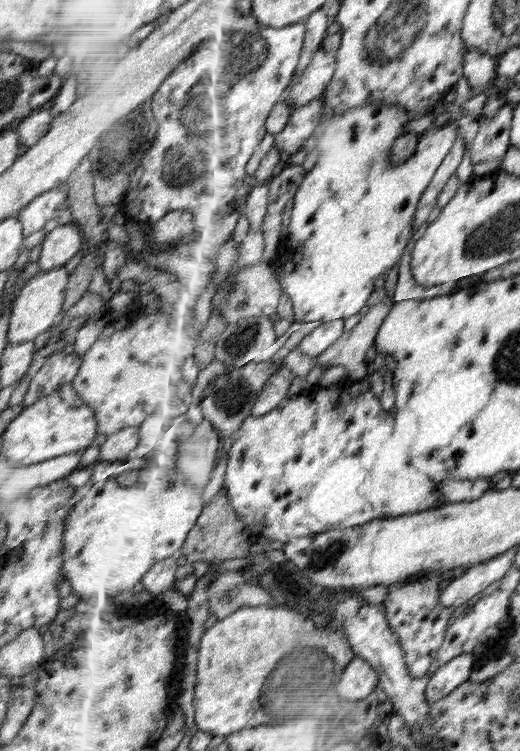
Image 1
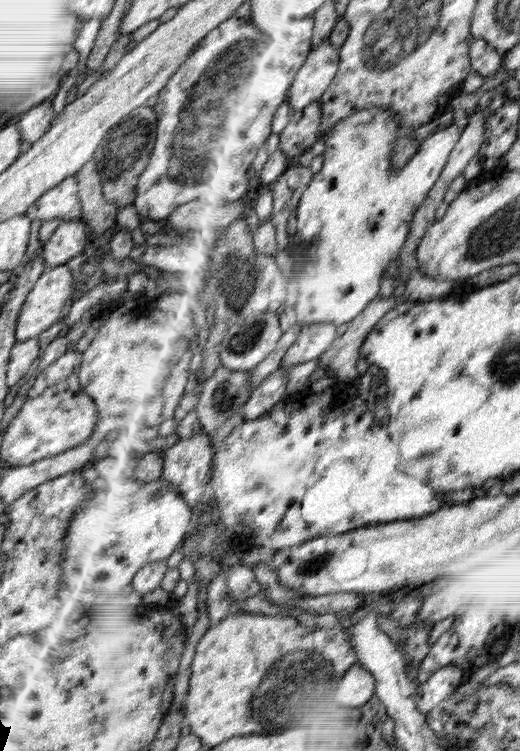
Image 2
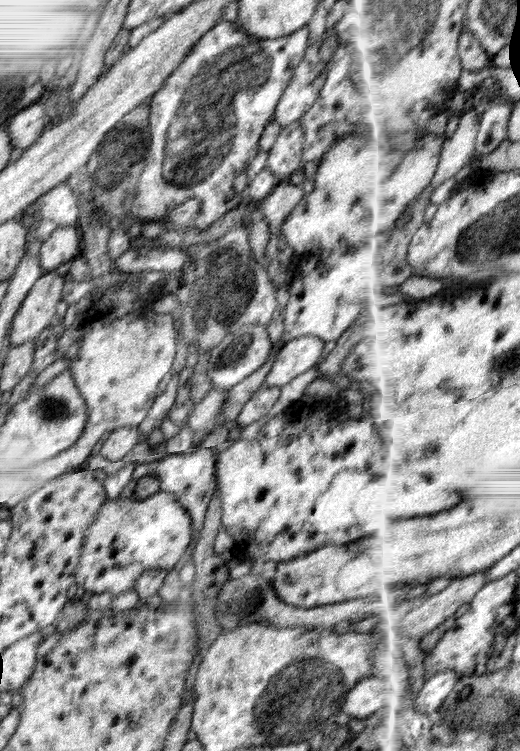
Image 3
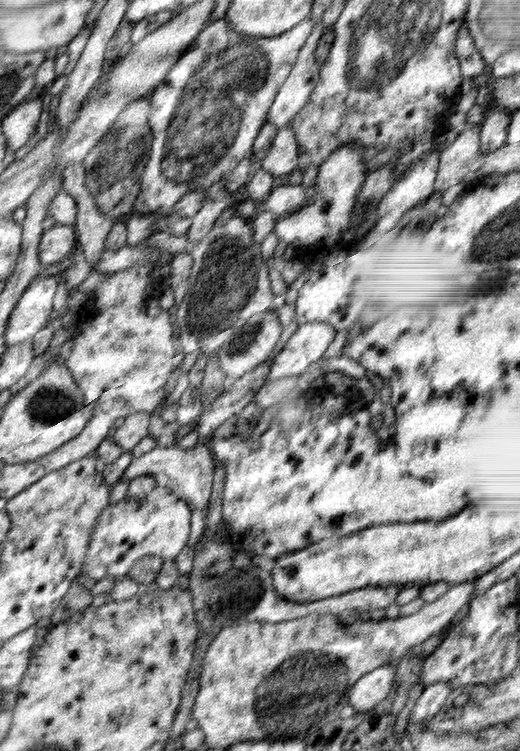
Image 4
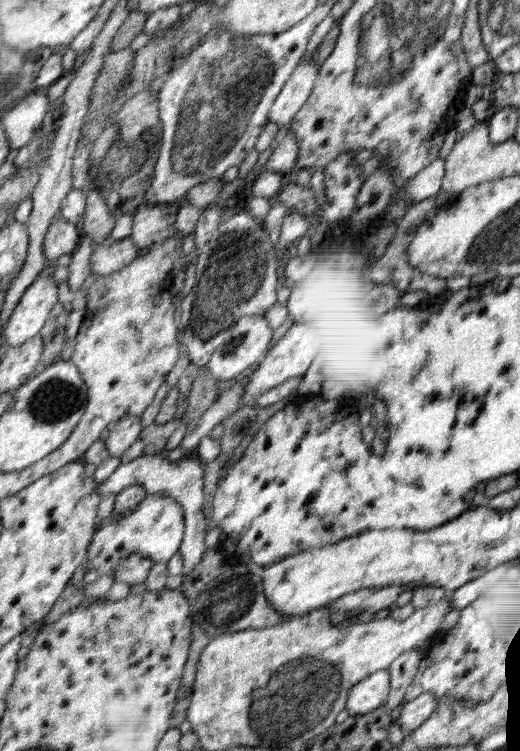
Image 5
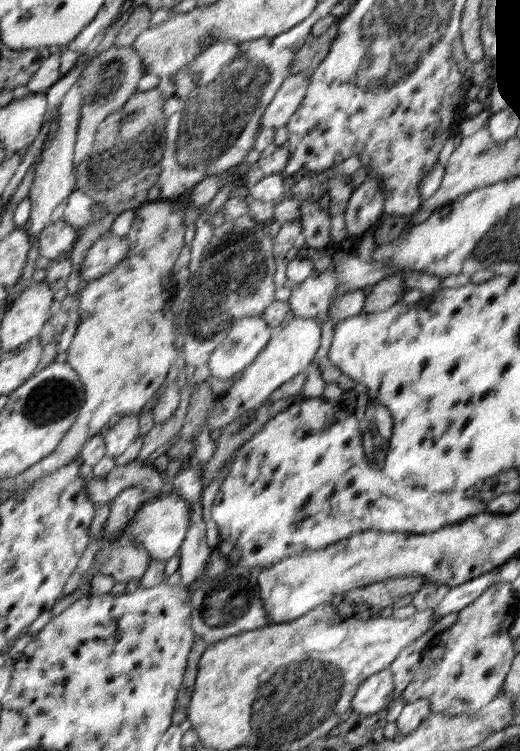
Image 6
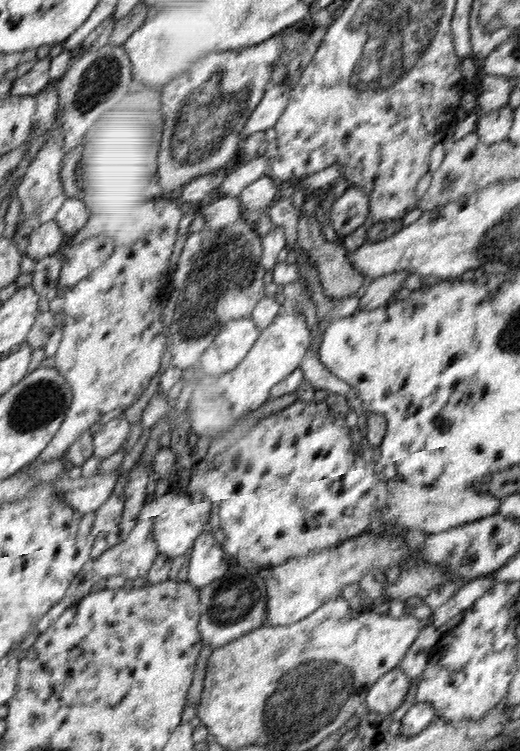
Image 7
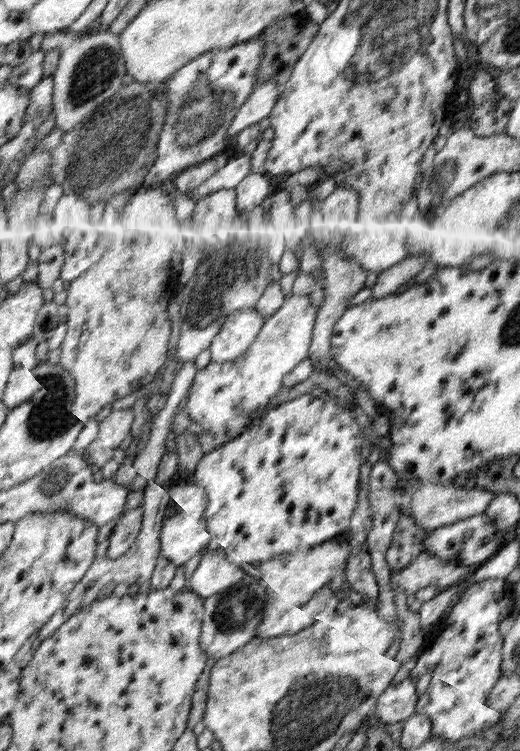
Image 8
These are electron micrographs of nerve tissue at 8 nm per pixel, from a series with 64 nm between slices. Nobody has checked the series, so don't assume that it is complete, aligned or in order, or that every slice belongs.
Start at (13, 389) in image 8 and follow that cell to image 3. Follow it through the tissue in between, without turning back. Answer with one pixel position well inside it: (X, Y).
(19, 362)

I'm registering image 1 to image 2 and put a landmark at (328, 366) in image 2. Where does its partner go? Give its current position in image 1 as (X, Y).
(335, 361)

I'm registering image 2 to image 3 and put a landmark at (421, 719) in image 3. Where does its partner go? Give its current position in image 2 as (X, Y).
(417, 722)

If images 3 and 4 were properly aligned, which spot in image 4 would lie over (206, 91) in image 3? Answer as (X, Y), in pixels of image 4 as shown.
(206, 88)

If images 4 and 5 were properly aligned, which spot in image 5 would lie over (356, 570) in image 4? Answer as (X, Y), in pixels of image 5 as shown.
(349, 575)

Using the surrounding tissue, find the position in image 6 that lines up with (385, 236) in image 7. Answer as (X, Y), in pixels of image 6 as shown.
(394, 234)

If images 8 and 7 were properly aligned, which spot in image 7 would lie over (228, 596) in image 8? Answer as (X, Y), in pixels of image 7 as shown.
(223, 588)

